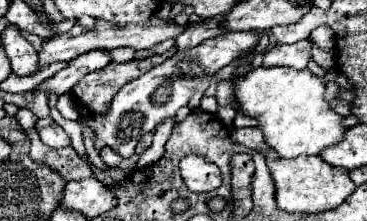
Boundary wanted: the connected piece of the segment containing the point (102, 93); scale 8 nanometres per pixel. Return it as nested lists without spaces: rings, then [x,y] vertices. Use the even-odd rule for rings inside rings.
[[[168,54],[144,58],[144,60],[131,60],[126,63],[110,62],[106,68],[92,72],[90,76],[84,76],[74,88],[72,94],[74,98],[90,108],[92,112],[106,112],[110,106],[110,100],[114,98],[114,92],[122,88],[122,84],[142,76],[150,68],[158,66],[162,60],[166,60]]]

